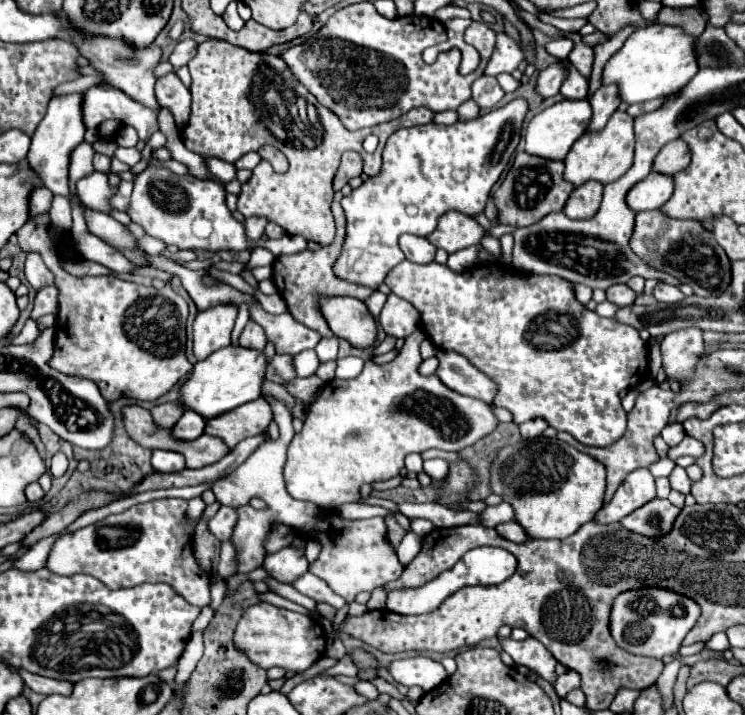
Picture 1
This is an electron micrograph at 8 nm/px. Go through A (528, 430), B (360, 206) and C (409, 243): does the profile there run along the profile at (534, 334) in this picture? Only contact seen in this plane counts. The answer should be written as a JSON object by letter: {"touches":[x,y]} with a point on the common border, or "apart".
{"A":{"touches":[535,418]},"B":{"touches":[392,268]},"C":{"touches":[418,263]}}

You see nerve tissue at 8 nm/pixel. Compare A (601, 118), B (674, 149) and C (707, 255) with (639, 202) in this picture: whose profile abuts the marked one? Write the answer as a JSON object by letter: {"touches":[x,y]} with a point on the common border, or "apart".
{"A":"apart","B":{"touches":[662,172]},"C":{"touches":[648,210]}}

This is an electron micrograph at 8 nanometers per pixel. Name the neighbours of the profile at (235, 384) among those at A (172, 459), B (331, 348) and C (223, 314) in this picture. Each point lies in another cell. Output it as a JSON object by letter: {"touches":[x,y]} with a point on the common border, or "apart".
{"A":"apart","B":"apart","C":{"touches":[214,352]}}

